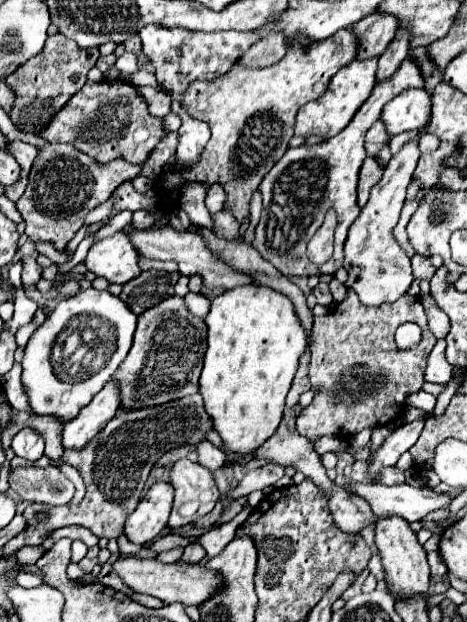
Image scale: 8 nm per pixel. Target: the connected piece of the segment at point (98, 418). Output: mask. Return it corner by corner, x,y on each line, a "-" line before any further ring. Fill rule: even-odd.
108,381
106,387
86,405
76,419
68,421
62,431
64,449
84,449
92,437
96,437
106,423
116,415
120,407
120,389
114,381

